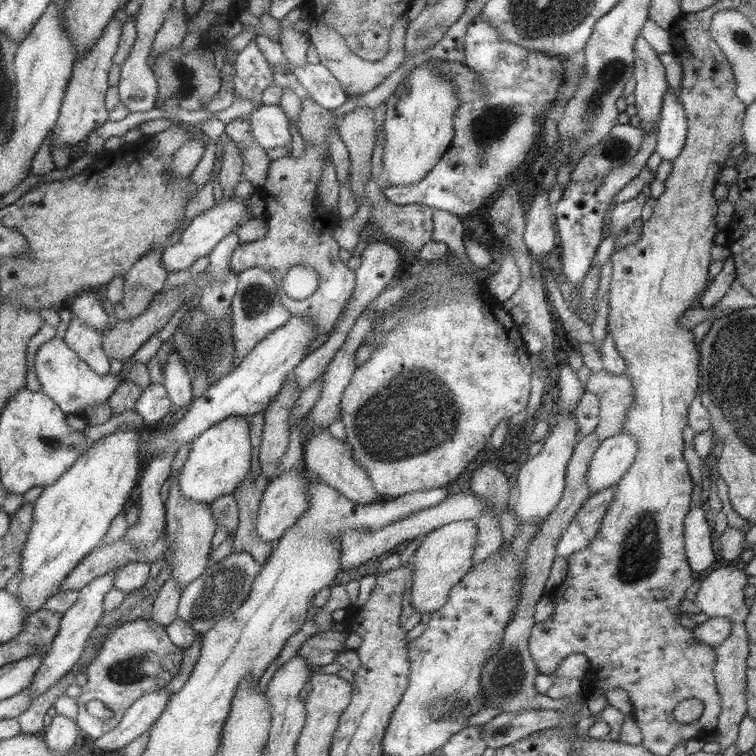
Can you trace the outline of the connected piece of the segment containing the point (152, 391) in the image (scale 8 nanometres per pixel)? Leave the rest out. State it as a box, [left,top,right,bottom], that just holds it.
[133,383,172,430]

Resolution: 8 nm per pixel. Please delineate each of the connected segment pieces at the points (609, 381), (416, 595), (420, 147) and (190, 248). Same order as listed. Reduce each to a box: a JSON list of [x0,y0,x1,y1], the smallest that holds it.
[[585,370,633,441],[406,520,476,614],[382,62,461,186],[161,197,249,273]]

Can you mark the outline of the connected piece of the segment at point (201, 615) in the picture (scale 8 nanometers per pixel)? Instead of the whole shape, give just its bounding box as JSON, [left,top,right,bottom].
[176,552,260,633]

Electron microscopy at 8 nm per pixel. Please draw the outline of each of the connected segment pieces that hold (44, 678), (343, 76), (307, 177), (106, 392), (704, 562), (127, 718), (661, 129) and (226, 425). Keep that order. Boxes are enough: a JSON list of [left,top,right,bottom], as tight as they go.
[[27,566,121,699],[306,15,409,96],[229,98,355,335],[33,336,124,416],[683,504,715,575],[89,689,171,753],[654,88,687,161],[179,418,250,504]]

